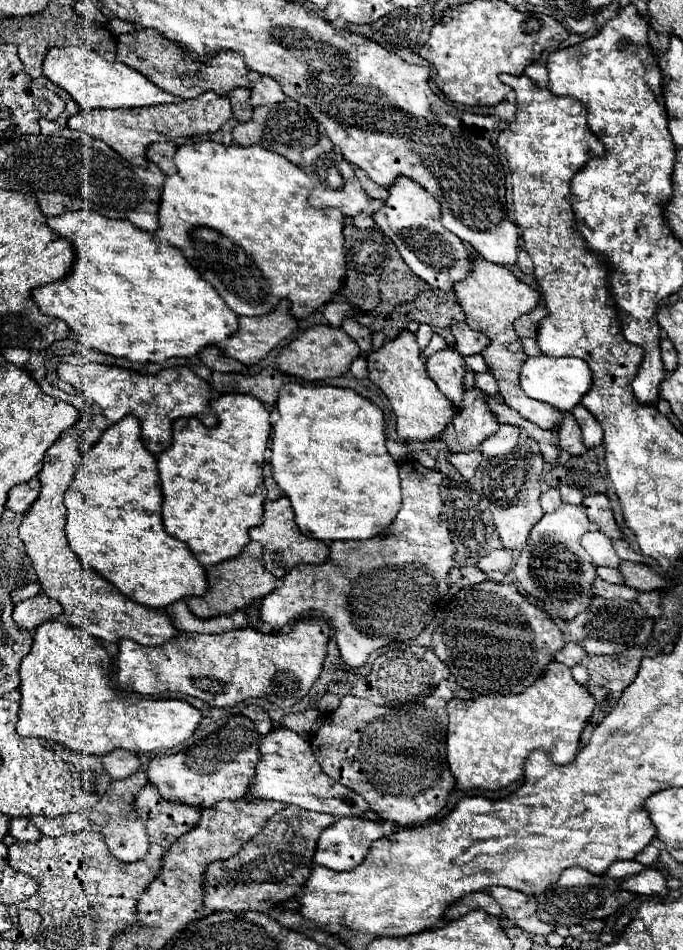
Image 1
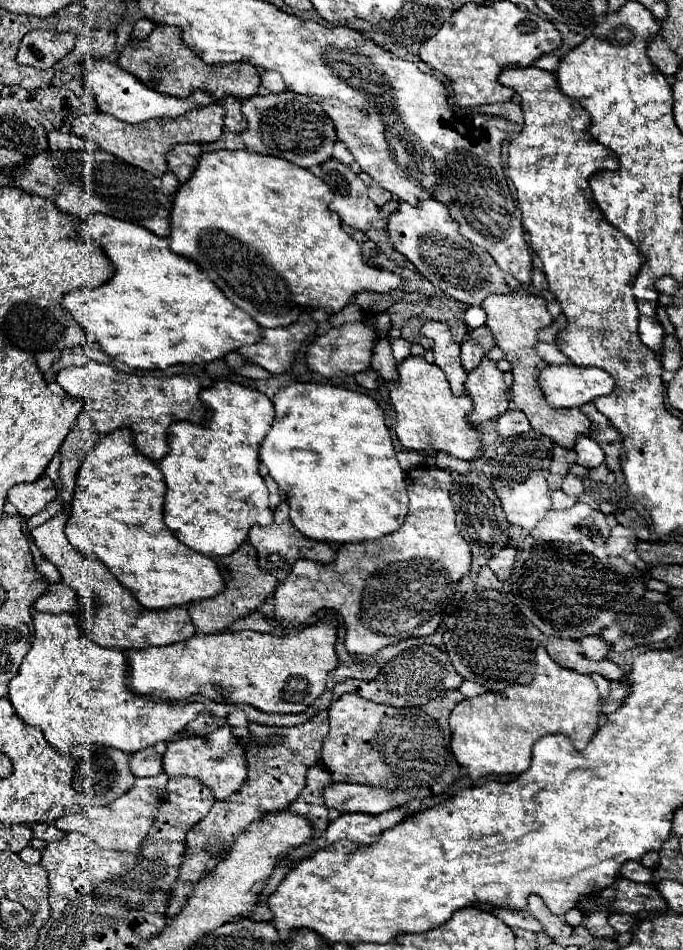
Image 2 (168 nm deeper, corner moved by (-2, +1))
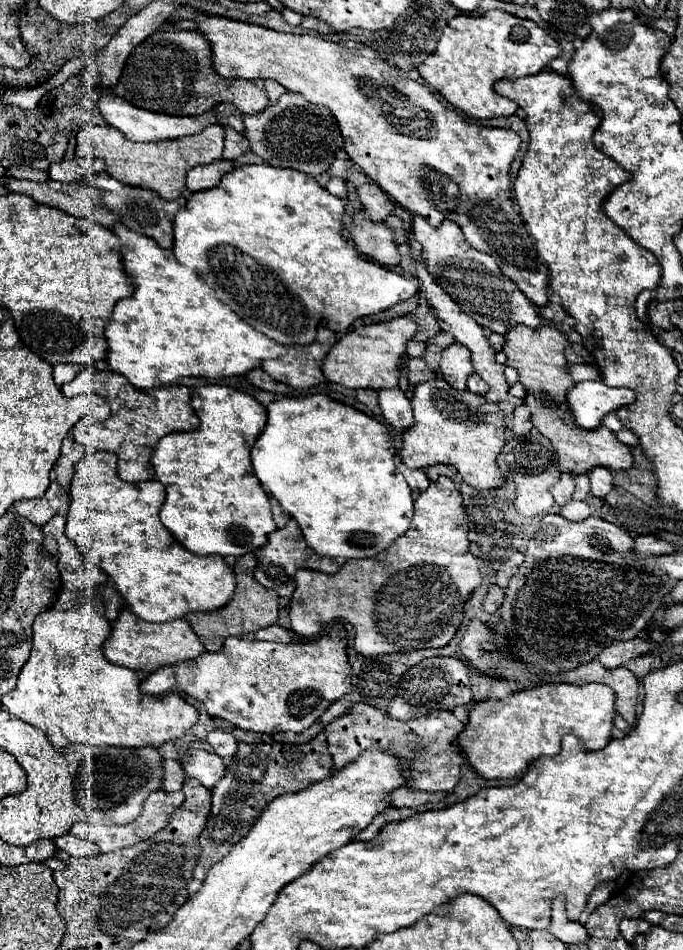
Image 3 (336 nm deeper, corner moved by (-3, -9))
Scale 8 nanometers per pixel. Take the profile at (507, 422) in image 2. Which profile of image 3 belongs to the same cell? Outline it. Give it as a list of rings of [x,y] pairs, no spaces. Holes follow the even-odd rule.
[[[519,405],[513,413],[513,425],[511,425],[511,433],[517,439],[527,439],[531,435],[533,423],[531,423],[531,415],[529,409],[525,405]]]

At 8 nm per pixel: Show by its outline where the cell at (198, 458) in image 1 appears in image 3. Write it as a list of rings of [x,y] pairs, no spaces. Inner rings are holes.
[[[223,385],[197,387],[191,397],[191,407],[197,411],[201,421],[199,427],[189,433],[165,435],[151,457],[155,479],[161,481],[167,491],[167,499],[159,513],[161,523],[171,531],[181,547],[195,555],[241,557],[253,553],[267,543],[267,535],[275,529],[269,497],[251,467],[251,447],[257,441],[257,435],[265,429],[267,409],[255,397]]]

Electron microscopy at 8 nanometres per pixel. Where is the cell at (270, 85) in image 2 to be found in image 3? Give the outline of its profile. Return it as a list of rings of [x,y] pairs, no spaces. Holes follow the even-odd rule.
[[[265,81],[265,91],[269,95],[269,103],[275,103],[285,93],[285,87],[277,81]]]

